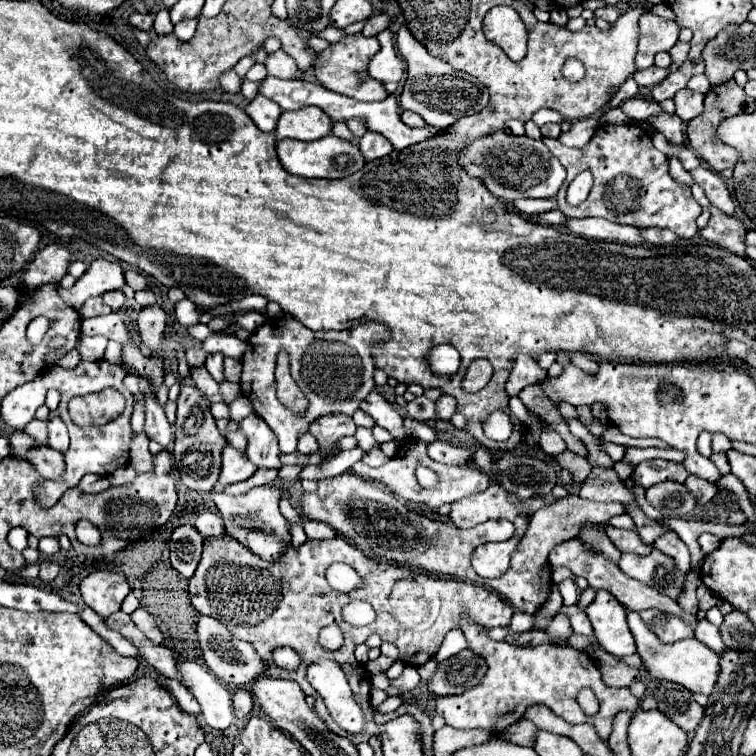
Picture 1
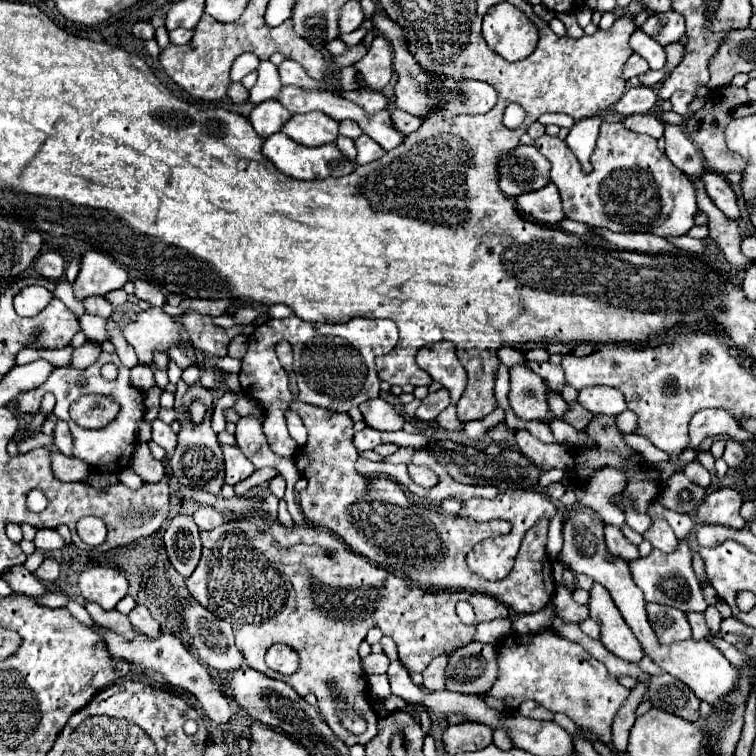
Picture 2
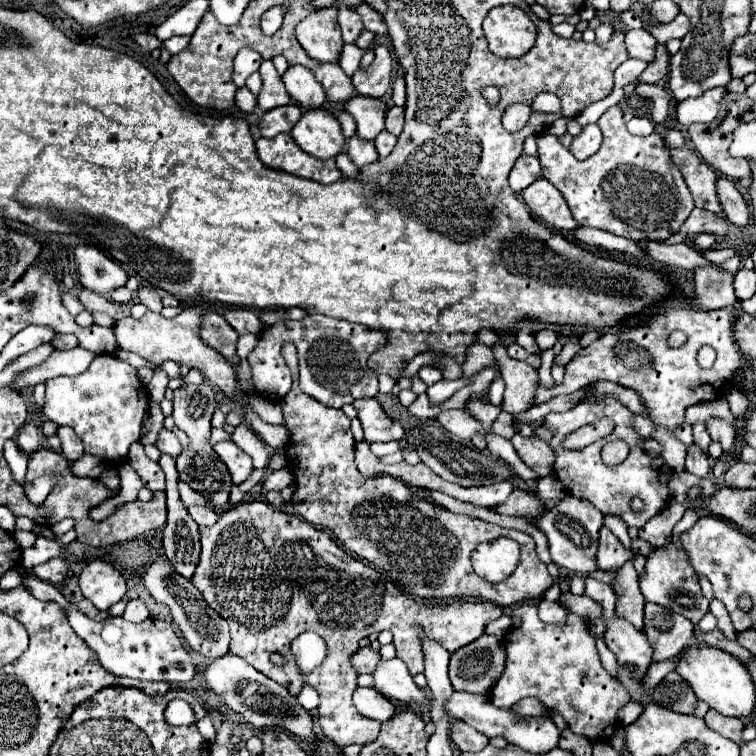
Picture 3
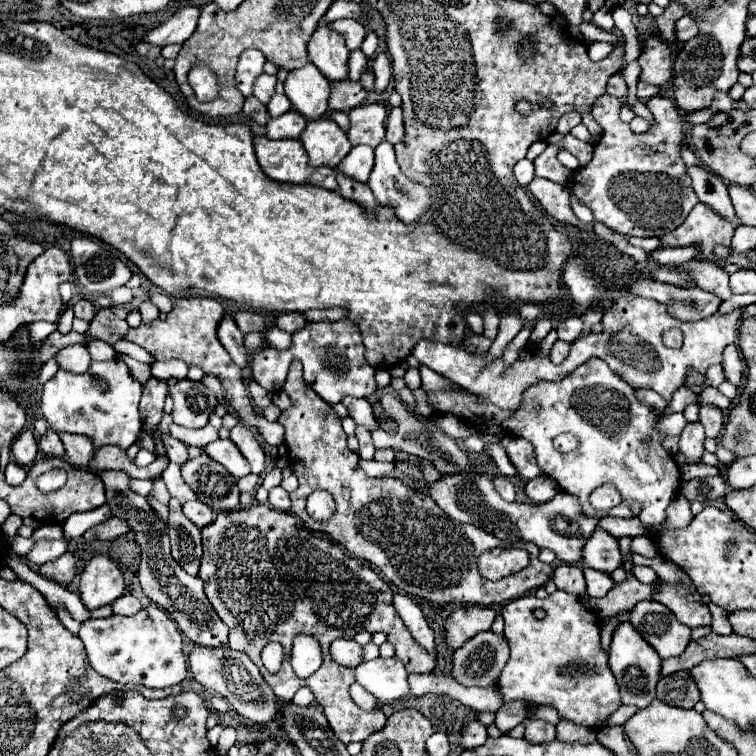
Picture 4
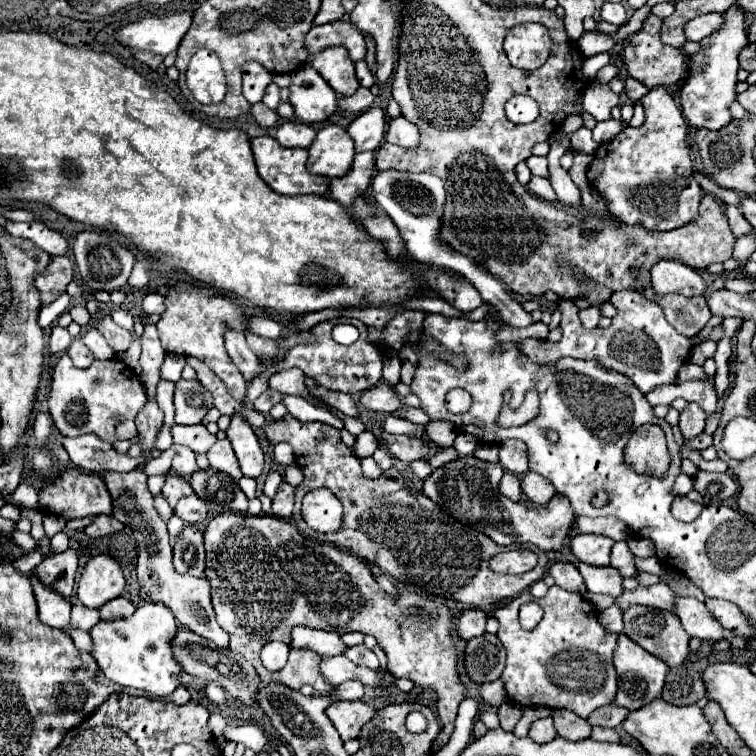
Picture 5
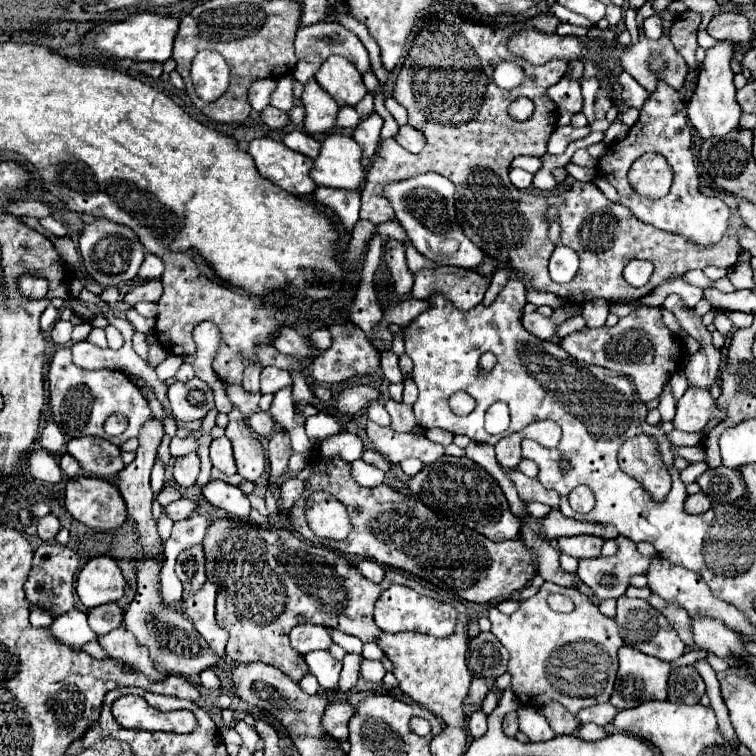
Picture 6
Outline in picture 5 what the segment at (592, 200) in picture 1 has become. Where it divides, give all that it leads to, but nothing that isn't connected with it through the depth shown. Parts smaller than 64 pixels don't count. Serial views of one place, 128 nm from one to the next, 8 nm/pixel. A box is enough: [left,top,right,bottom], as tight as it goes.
[582,82,700,230]

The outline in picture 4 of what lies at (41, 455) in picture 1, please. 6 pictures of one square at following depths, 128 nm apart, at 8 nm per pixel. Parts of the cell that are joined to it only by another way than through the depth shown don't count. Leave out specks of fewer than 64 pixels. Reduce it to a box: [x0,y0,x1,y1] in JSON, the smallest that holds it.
[90,446,134,474]

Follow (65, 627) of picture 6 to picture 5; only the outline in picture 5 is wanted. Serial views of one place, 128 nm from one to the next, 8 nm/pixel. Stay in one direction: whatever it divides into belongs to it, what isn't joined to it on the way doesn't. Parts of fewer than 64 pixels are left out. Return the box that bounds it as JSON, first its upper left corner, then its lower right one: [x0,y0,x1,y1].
[68,604,100,632]

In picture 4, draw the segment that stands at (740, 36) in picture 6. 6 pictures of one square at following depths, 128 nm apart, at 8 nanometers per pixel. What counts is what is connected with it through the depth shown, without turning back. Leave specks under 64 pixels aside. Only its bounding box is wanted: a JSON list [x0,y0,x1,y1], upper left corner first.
[676,16,698,42]

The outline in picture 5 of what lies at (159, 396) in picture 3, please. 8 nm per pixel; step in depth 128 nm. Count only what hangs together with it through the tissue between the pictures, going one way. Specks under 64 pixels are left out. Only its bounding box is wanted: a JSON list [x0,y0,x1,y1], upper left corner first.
[136,400,162,460]

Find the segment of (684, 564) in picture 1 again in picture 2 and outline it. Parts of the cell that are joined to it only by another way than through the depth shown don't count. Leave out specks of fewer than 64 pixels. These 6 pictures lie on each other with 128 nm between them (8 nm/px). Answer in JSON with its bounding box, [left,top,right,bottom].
[642,518,678,552]

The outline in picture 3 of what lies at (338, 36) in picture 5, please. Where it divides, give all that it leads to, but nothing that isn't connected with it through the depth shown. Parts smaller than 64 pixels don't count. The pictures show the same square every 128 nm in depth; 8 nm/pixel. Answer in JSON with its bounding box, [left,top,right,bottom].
[338,6,364,44]

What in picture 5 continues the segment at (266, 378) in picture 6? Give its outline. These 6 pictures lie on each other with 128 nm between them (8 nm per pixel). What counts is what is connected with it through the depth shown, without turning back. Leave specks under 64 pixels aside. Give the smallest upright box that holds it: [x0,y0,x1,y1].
[268,368,306,396]

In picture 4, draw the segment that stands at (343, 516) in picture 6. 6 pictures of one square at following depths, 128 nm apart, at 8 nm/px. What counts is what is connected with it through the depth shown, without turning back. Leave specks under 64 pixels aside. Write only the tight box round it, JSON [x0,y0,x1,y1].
[306,490,336,520]

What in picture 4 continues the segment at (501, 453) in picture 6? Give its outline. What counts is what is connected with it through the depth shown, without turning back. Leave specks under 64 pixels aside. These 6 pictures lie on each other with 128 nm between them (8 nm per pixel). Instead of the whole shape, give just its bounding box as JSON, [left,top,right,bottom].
[500,436,540,480]

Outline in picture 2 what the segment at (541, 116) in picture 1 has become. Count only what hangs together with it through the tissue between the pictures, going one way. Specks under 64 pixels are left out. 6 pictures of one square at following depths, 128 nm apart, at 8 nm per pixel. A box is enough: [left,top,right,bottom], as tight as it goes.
[538,114,576,128]

